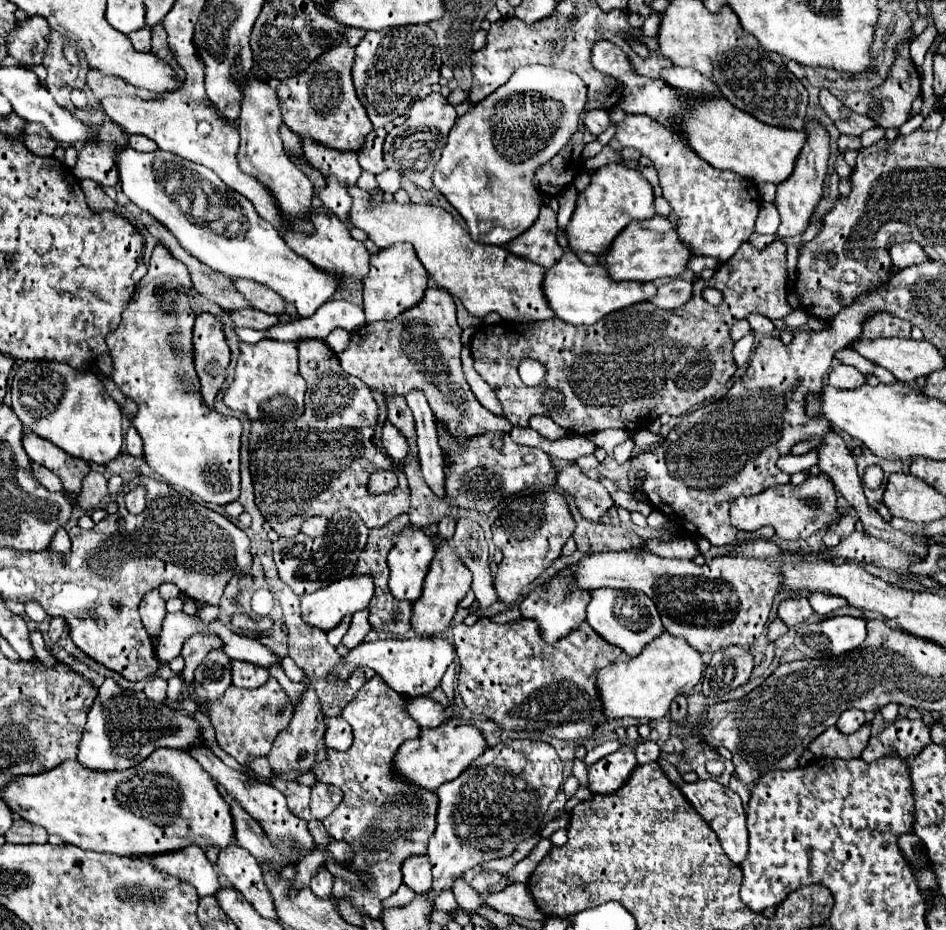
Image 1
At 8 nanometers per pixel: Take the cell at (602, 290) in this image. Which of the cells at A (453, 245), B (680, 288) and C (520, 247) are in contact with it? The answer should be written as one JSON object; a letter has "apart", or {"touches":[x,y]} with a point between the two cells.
{"A":{"touches":[546,295]},"B":{"touches":[654,295]},"C":{"touches":[558,261]}}

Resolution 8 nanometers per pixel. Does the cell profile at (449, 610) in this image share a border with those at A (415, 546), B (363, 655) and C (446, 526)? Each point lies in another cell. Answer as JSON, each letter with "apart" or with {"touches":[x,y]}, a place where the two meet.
{"A":{"touches":[428,571]},"B":{"touches":[427,635]},"C":{"touches":[443,539]}}

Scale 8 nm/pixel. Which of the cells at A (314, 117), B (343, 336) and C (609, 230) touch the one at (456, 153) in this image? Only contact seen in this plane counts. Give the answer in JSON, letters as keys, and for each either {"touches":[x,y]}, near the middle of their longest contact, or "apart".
{"A":"apart","B":"apart","C":"apart"}

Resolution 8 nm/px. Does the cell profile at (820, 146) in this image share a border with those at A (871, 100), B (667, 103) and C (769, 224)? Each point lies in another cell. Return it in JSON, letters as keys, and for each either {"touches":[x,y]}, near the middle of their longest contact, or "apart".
{"A":"apart","B":{"touches":[797,158]},"C":{"touches":[779,218]}}

